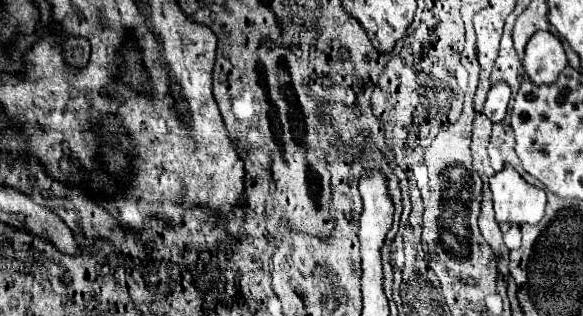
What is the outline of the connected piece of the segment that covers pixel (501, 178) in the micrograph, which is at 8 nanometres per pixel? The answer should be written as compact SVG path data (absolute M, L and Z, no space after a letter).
M505 167L489 179L497 223L537 225L545 211L545 191L529 185L515 169Z

